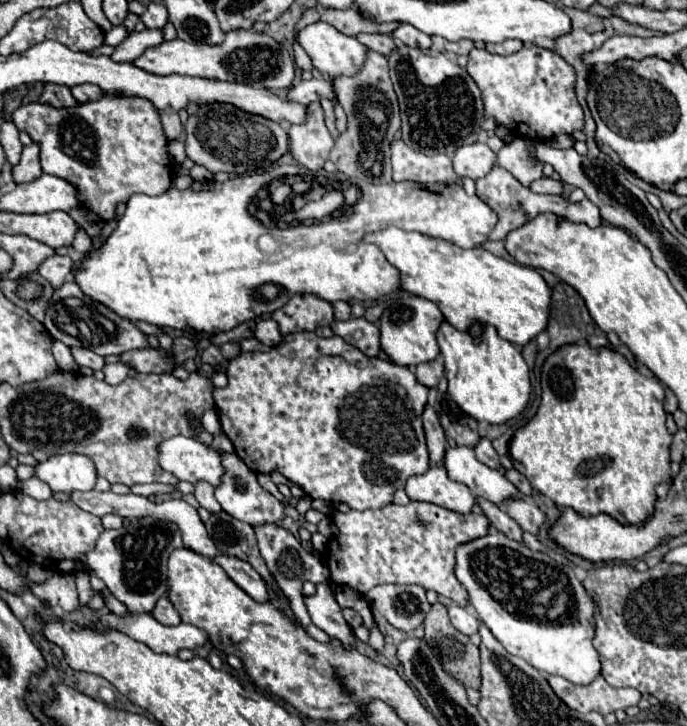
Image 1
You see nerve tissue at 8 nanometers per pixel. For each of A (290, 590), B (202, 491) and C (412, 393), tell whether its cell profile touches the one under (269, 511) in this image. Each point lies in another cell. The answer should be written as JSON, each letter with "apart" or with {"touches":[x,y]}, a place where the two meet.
{"A":{"touches":[264,522]},"B":{"touches":[216,499]},"C":{"touches":[244,463]}}

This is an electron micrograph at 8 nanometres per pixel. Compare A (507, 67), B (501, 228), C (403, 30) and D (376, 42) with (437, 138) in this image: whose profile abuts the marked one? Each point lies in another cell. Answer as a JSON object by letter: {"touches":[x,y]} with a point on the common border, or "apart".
{"A":{"touches":[479,89]},"B":"apart","C":{"touches":[413,47]},"D":{"touches":[394,49]}}

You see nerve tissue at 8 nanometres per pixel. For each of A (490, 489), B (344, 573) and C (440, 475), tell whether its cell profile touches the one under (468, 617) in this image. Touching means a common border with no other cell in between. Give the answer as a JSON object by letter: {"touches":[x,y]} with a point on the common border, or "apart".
{"A":"apart","B":{"touches":[459,605]},"C":"apart"}

